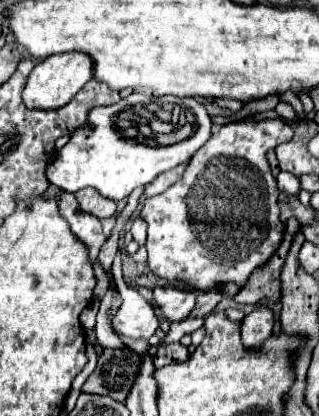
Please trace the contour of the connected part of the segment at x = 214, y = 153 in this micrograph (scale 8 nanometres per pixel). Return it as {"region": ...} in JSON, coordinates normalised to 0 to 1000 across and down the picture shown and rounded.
{"region":[[[771,281],[759,291],[696,300],[690,315],[671,320],[658,339],[596,382],[571,430],[533,445],[520,464],[458,478],[439,502],[439,526],[464,541],[458,599],[470,651],[527,680],[558,675],[608,700],[652,700],[708,675],[734,675],[746,690],[765,690],[796,647],[834,637],[890,575],[890,541],[878,531],[871,498],[878,459],[846,411],[834,368],[878,344],[909,339],[915,325],[915,305],[878,286],[796,291],[790,281]]]}

